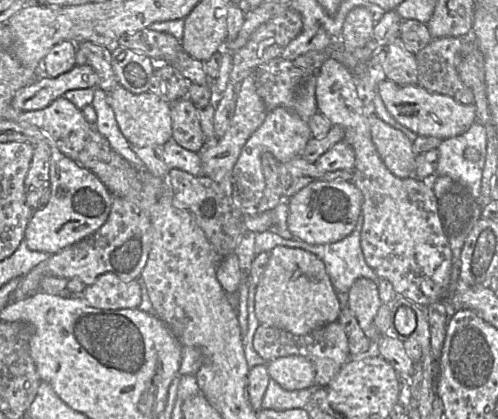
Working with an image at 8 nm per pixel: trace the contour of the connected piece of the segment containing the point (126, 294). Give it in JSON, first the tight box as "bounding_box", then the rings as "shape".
{"bounding_box":[82,273,141,309],"shape":[[[104,273],[82,292],[86,302],[99,309],[133,309],[141,302],[141,287],[137,279],[124,282],[113,273]]]}

